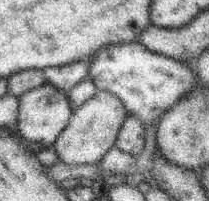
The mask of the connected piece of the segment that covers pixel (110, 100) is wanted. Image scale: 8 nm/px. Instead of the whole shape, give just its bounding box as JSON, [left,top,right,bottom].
[50,90,128,165]

